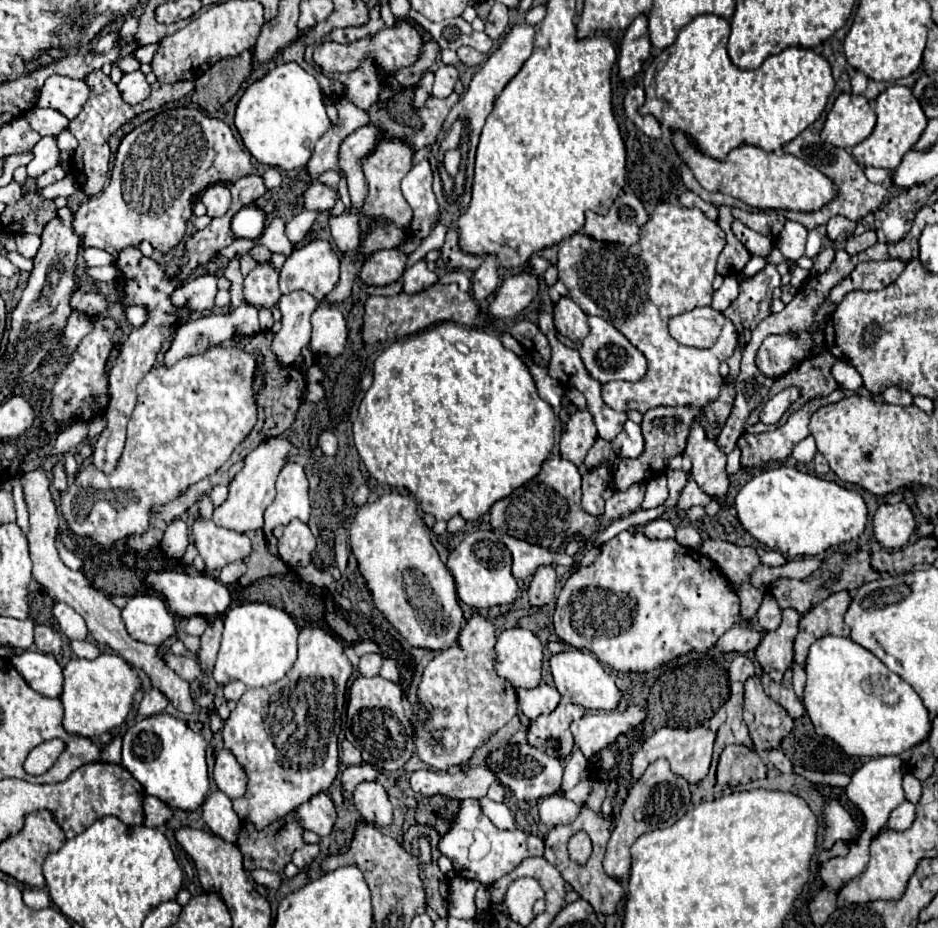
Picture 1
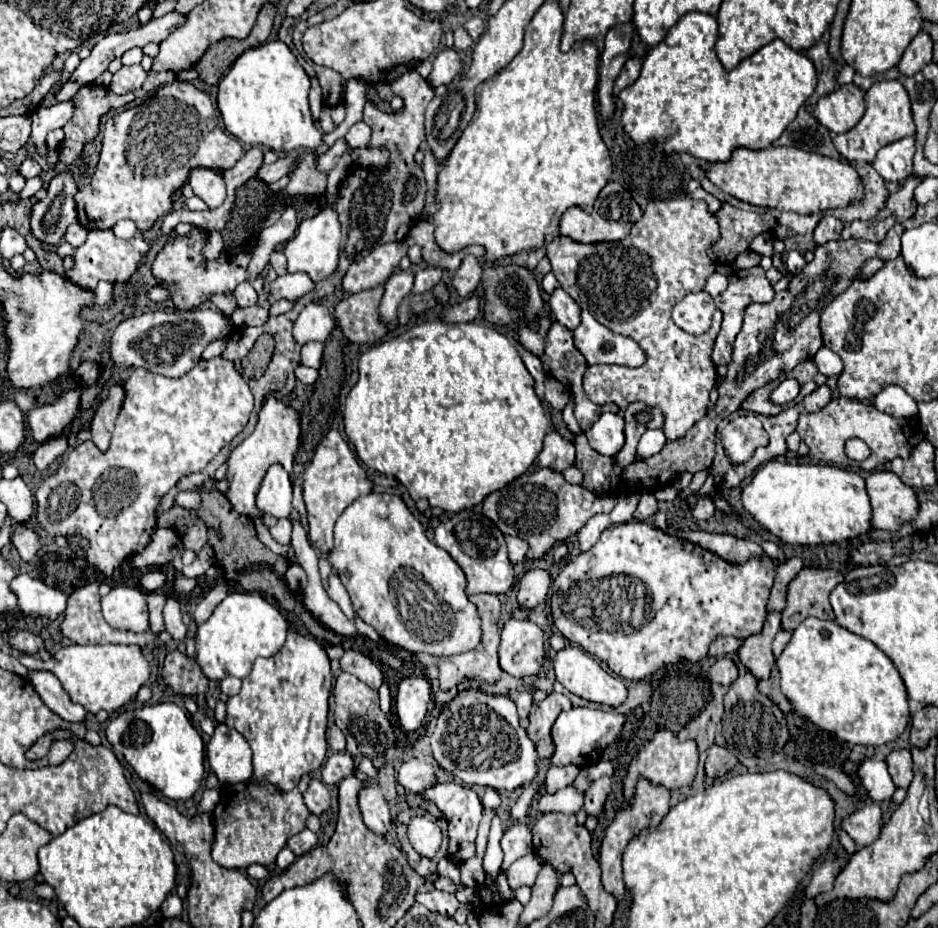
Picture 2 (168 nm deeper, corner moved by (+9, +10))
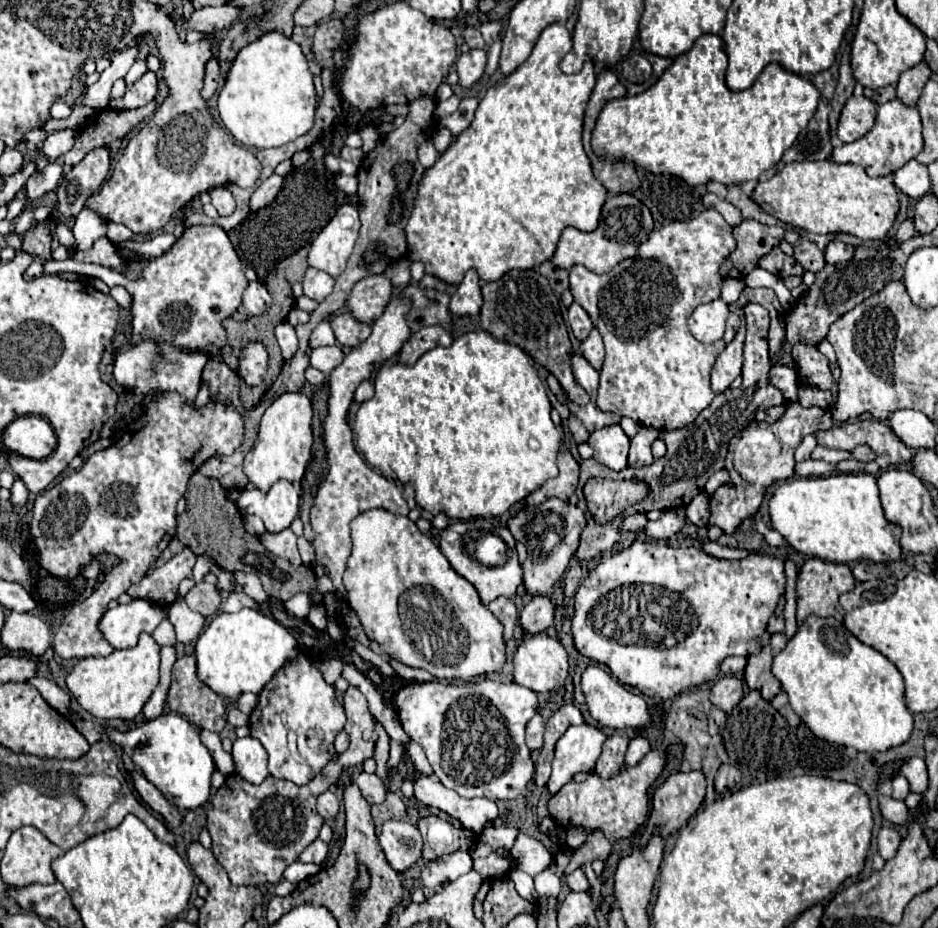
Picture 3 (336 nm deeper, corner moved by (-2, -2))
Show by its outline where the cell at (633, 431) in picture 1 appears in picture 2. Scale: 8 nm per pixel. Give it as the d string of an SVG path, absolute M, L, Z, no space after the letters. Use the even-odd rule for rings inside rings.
M608 412L586 432L588 442L594 450L604 456L616 456L624 446L624 418L620 414Z

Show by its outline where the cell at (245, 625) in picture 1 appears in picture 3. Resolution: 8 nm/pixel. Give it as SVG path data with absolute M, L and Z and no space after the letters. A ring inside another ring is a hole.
M243 608L235 614L219 612L211 618L209 626L205 626L197 638L197 676L219 696L237 700L245 692L259 694L273 678L273 674L295 652L295 638L275 618L251 608Z

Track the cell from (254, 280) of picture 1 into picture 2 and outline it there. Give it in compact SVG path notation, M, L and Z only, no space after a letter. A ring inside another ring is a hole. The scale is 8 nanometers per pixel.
M194 230L194 234L188 238L170 238L164 250L156 256L152 264L152 272L156 280L160 280L172 290L172 302L176 304L176 310L190 310L200 302L204 302L210 294L222 294L226 290L234 290L240 282L246 282L246 280L254 286L258 294L268 292L268 282L264 280L264 276L250 278L246 268L220 264L220 262L204 262L202 260L204 240L206 240L204 230Z

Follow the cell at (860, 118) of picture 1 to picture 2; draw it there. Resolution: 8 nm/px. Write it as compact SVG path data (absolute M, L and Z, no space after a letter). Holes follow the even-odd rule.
M846 84L818 100L814 118L830 132L844 134L860 122L864 110L864 92L854 84Z

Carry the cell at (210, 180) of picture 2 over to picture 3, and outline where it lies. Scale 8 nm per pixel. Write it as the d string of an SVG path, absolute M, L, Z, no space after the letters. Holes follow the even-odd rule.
M213 188L211 192L211 204L217 208L217 212L221 216L229 216L235 210L235 200L231 196L231 192L227 192L227 188Z

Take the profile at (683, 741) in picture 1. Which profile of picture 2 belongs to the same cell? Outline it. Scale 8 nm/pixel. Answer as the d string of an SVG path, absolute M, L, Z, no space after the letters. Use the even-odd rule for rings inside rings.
M658 730L646 744L640 746L638 754L632 758L624 778L624 792L634 792L638 776L646 776L652 784L662 784L670 790L676 790L680 786L690 786L696 776L696 766L698 766L698 746L694 740L680 742L674 732Z

